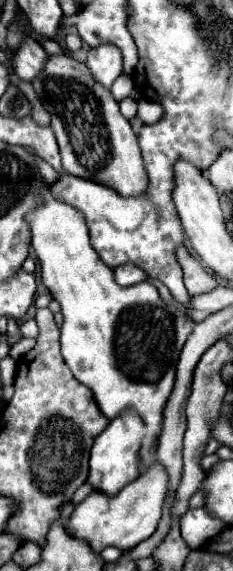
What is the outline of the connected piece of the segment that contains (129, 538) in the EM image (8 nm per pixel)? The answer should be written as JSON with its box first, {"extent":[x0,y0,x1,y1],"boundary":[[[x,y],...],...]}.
{"extent":[68,461,168,553],"boundary":[[[160,461],[150,465],[136,481],[128,483],[118,495],[106,495],[100,491],[92,491],[80,505],[76,505],[72,517],[68,519],[68,529],[74,537],[86,539],[92,551],[100,553],[104,547],[118,547],[122,551],[136,547],[140,541],[148,539],[152,531],[156,531],[162,507],[168,499],[168,471]]]}

